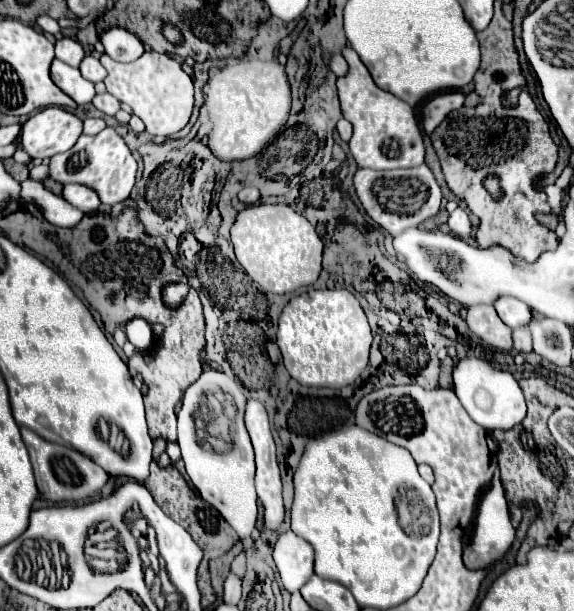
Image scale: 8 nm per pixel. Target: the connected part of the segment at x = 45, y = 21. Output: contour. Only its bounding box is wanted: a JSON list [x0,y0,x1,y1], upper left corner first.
[36,16,60,36]

